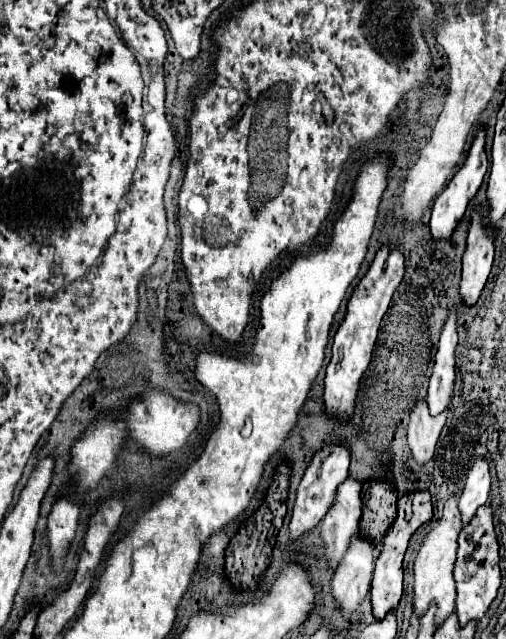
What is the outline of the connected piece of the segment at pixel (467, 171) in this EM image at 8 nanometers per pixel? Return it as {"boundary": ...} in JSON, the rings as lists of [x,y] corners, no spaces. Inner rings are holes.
{"boundary":[[[479,131],[479,133],[475,135],[475,141],[473,141],[473,145],[471,145],[471,149],[469,149],[469,155],[467,155],[463,167],[455,173],[455,177],[451,179],[451,183],[447,185],[447,189],[435,199],[435,205],[433,205],[433,211],[431,211],[431,223],[429,223],[429,227],[431,227],[431,237],[433,237],[435,241],[451,239],[453,231],[457,229],[459,221],[463,219],[463,215],[465,215],[465,211],[467,211],[469,201],[477,195],[477,191],[479,191],[479,187],[481,187],[481,183],[483,183],[485,171],[487,171],[487,155],[485,155],[485,151],[483,151],[483,145],[485,145],[485,133]]]}

